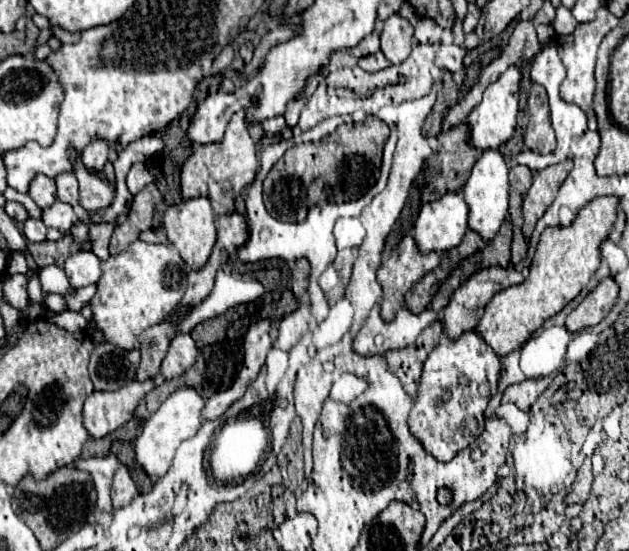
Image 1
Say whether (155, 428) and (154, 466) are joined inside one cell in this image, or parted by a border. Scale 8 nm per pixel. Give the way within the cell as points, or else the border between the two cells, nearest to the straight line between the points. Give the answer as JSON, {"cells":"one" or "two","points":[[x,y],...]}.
{"cells":"one","points":[[150,446]]}

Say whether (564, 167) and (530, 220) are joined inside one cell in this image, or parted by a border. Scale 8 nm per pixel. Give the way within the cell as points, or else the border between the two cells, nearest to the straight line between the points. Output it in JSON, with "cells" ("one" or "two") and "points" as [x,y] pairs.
{"cells":"one","points":[[530,217]]}

